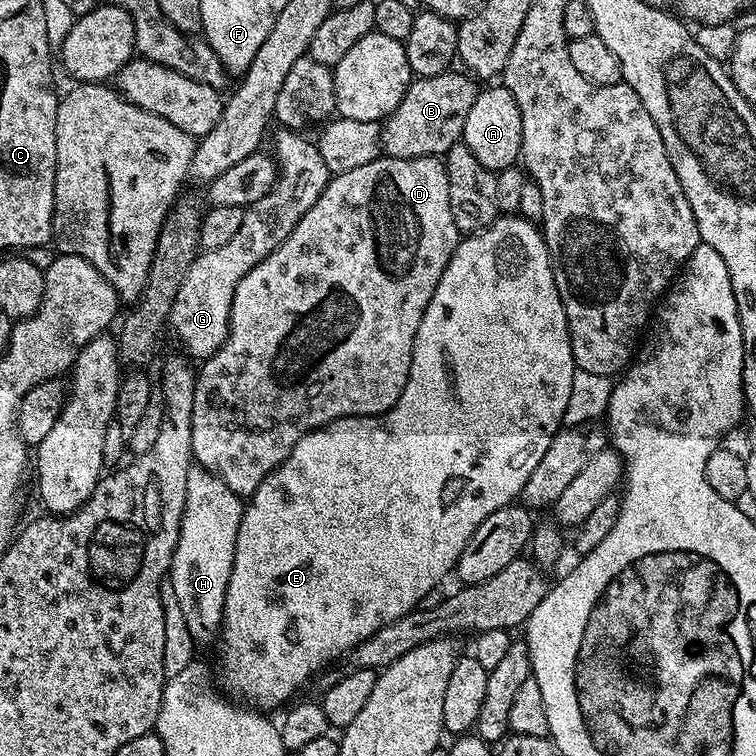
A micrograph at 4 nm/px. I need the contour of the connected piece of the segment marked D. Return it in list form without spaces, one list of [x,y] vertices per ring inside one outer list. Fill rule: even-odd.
[[[381,155],[377,159],[366,162],[366,166],[358,166],[354,170],[335,173],[329,179],[326,190],[322,192],[318,198],[318,202],[314,202],[314,206],[310,206],[310,210],[306,210],[306,214],[302,214],[298,226],[294,226],[294,230],[288,235],[286,242],[278,245],[265,260],[255,261],[252,269],[240,279],[238,286],[234,290],[234,298],[232,299],[232,306],[228,315],[228,337],[226,338],[226,342],[210,359],[203,361],[199,365],[196,374],[196,385],[194,386],[194,422],[192,423],[193,461],[199,467],[205,468],[207,472],[215,472],[216,475],[220,476],[222,482],[226,482],[226,486],[230,490],[234,490],[234,494],[238,494],[241,498],[247,498],[256,493],[258,486],[262,486],[264,479],[287,458],[290,450],[294,450],[294,446],[298,446],[298,442],[306,434],[310,434],[319,428],[324,428],[327,424],[334,422],[338,418],[346,418],[347,416],[381,416],[382,413],[390,411],[398,402],[398,398],[408,381],[412,351],[414,350],[414,338],[418,334],[418,326],[422,322],[422,314],[426,314],[426,306],[430,306],[430,298],[434,298],[434,290],[438,290],[438,282],[442,282],[442,270],[446,270],[446,266],[450,262],[454,250],[460,245],[461,239],[462,234],[454,222],[454,213],[450,210],[450,182],[446,178],[444,161],[441,157],[419,156],[418,158],[394,158],[393,156]]]

